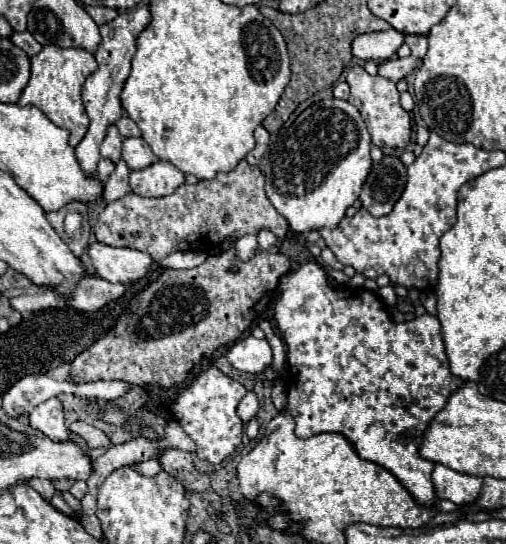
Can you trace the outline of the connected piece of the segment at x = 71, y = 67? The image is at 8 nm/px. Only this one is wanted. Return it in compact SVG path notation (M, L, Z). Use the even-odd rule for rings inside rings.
M53 44L43 46L41 52L31 58L31 78L29 78L29 84L25 86L17 104L19 106L33 104L55 126L69 130L71 132L69 144L75 148L83 140L83 136L89 128L89 118L87 118L83 102L81 102L81 86L83 86L85 78L95 70L97 70L97 60L87 50L59 48L59 46L53 46Z

